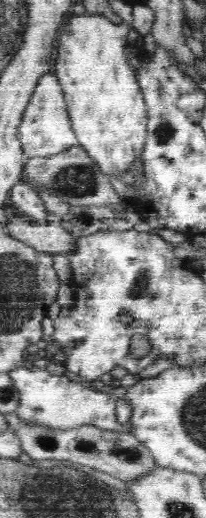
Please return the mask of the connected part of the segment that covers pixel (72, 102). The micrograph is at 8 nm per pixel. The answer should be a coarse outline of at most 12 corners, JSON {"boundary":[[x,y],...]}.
{"boundary":[[72,16],[52,63],[78,146],[138,180],[147,114],[129,30]]}

